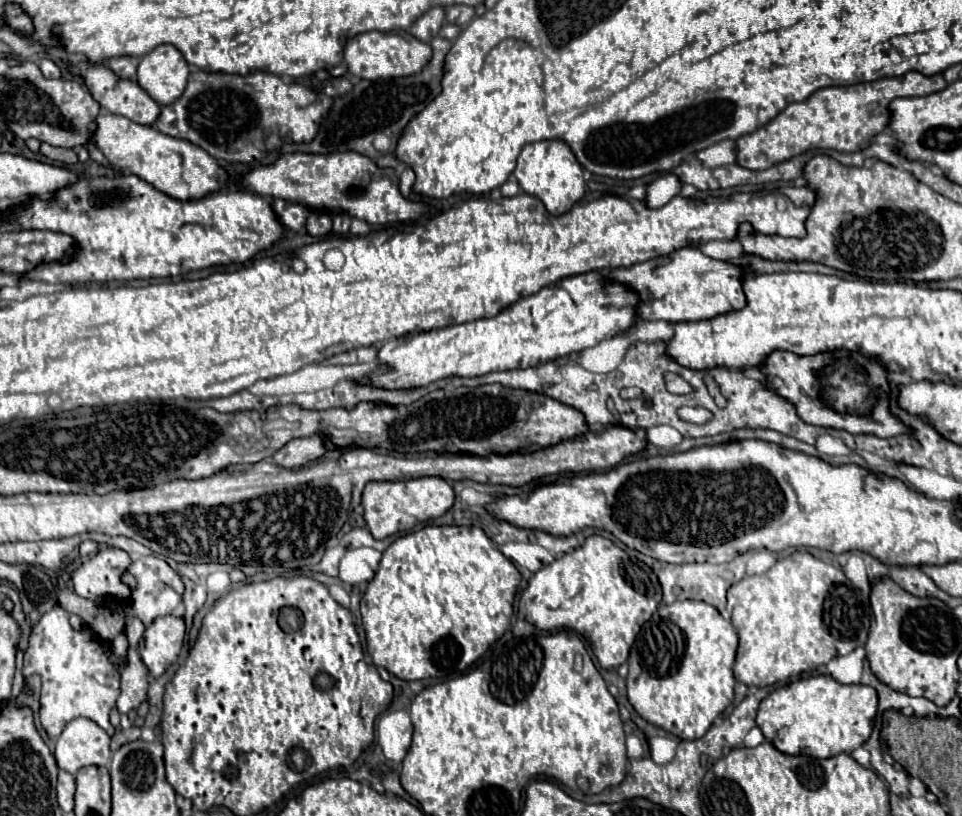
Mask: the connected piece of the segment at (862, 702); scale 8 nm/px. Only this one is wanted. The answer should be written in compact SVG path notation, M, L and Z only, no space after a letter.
M829 675L805 677L775 689L761 701L757 725L765 739L787 755L833 757L861 747L877 715L877 691L867 685L843 685Z

